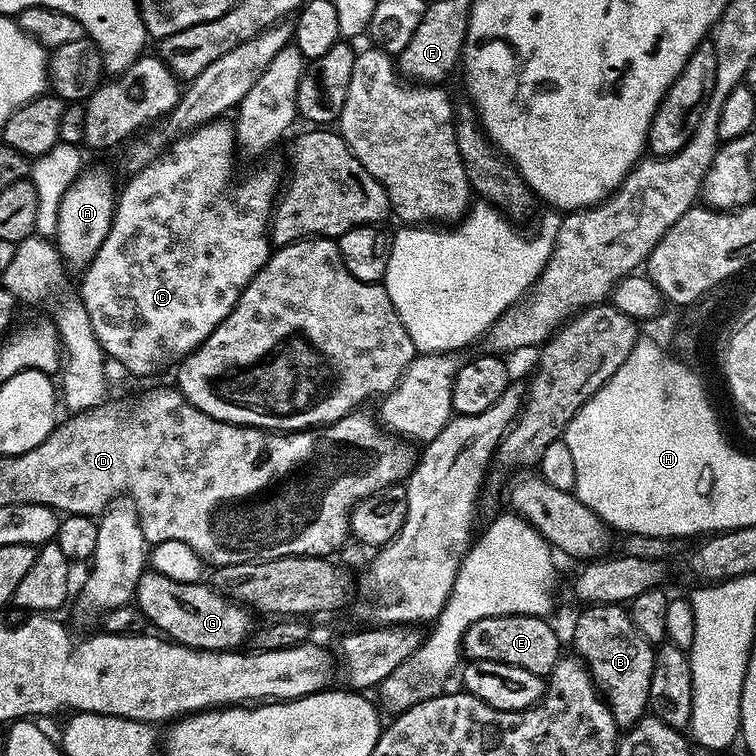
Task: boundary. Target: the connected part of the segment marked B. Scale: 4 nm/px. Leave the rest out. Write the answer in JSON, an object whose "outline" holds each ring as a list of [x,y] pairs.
{"outline":[[[598,604],[585,607],[583,611],[576,620],[576,633],[572,636],[576,643],[575,655],[583,660],[600,695],[608,701],[608,708],[614,714],[618,727],[621,730],[633,728],[650,712],[648,699],[656,648],[646,638],[642,638],[627,607]]]}

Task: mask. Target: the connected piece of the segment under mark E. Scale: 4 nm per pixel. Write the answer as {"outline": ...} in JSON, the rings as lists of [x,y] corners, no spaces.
{"outline":[[[495,616],[482,618],[470,626],[464,639],[463,655],[469,661],[502,662],[506,666],[518,666],[518,670],[530,670],[530,674],[551,677],[562,658],[560,636],[548,625],[543,616]]]}

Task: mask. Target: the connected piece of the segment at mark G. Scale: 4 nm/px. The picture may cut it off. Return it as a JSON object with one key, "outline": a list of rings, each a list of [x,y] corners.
{"outline":[[[148,570],[138,582],[134,600],[145,621],[151,626],[153,624],[157,633],[184,648],[197,648],[199,652],[235,652],[243,649],[254,635],[253,613],[245,605],[223,596],[215,587],[208,585],[207,588],[206,585],[201,582],[195,585],[194,590],[186,590],[182,582],[174,582],[174,578]]]}

